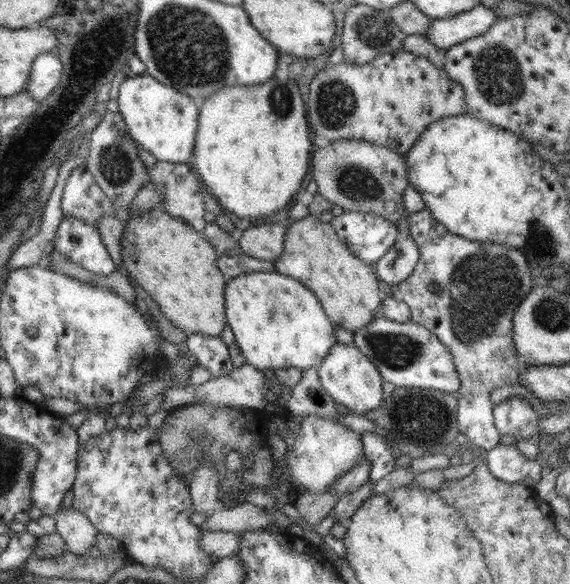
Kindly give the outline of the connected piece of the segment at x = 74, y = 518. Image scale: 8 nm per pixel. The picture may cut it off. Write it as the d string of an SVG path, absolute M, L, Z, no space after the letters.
M73 506L60 509L55 515L56 532L65 540L67 550L76 556L90 552L99 530Z

